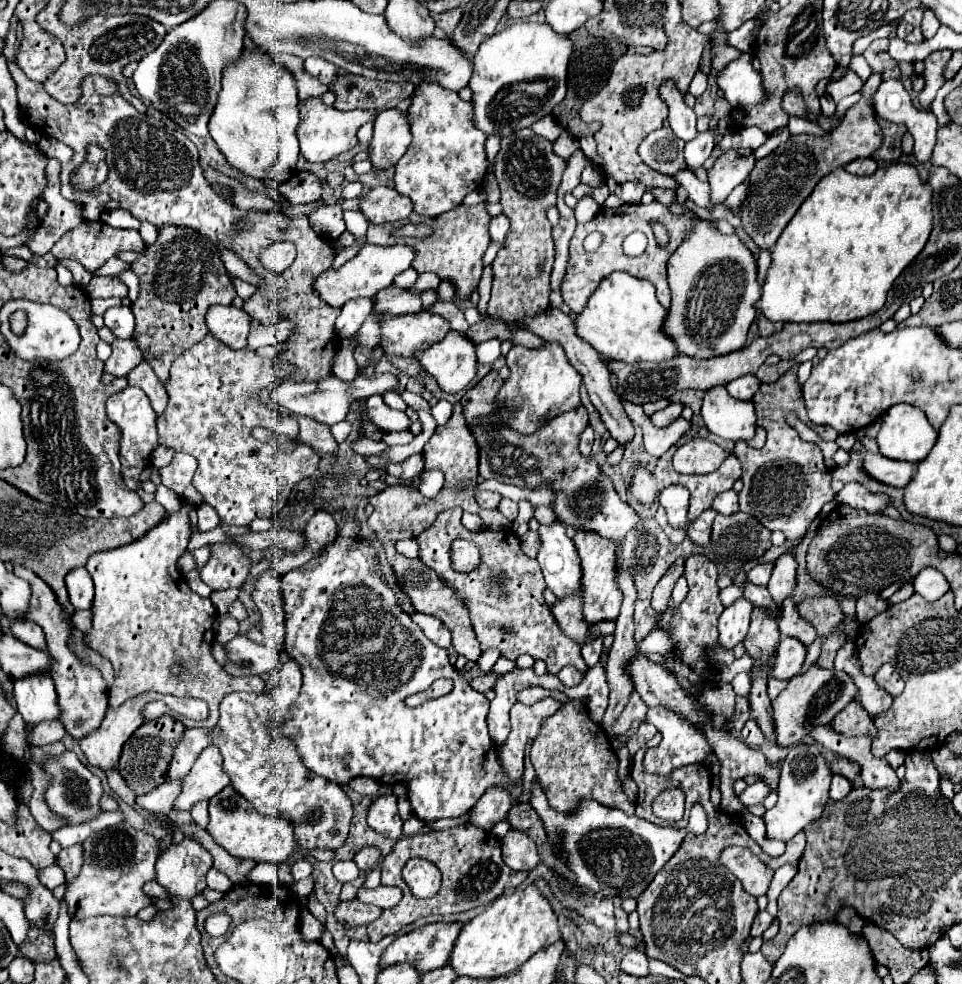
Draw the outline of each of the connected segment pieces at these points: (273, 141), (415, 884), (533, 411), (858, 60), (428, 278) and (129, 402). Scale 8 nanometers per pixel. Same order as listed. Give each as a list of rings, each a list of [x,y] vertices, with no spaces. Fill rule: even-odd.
[[[260,50],[242,52],[236,64],[228,66],[224,72],[218,104],[208,122],[210,136],[214,138],[218,150],[226,156],[228,164],[256,180],[274,180],[278,184],[290,180],[294,176],[298,154],[300,154],[298,138],[296,138],[298,124],[300,124],[300,116],[298,116],[297,88],[290,72],[284,66],[274,64],[274,60],[268,54],[262,54]]]
[[[412,858],[404,866],[404,880],[416,898],[430,898],[440,888],[440,870],[428,860]]]
[[[546,342],[538,350],[514,346],[506,354],[506,366],[512,374],[508,380],[504,380],[504,386],[498,392],[494,412],[498,412],[502,424],[514,428],[518,434],[528,436],[532,432],[532,420],[546,420],[546,414],[562,414],[580,408],[582,402],[578,388],[582,384],[582,376],[566,360],[560,344]],[[548,404],[554,404],[554,408],[548,410]]]
[[[856,55],[851,58],[849,67],[865,82],[870,76],[872,70],[862,55]]]
[[[424,272],[424,274],[420,274],[420,276],[418,276],[416,284],[412,284],[408,290],[410,290],[410,294],[420,296],[420,294],[422,294],[422,292],[426,292],[426,290],[436,290],[436,288],[438,288],[438,284],[440,284],[440,278],[438,278],[438,276]]]
[[[128,386],[126,390],[116,392],[106,400],[106,416],[112,424],[116,424],[120,428],[120,456],[130,466],[146,468],[150,464],[150,454],[158,444],[156,414],[150,406],[148,396],[142,390],[138,390],[136,386]]]

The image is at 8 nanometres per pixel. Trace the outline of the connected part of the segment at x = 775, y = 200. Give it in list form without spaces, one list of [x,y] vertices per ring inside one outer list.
[[[862,98],[858,104],[854,104],[846,112],[846,118],[840,122],[840,126],[826,136],[812,136],[812,134],[790,136],[788,142],[780,144],[766,158],[756,160],[748,176],[750,182],[748,196],[740,206],[740,220],[744,232],[752,238],[752,242],[760,250],[770,250],[778,240],[780,232],[796,214],[796,210],[802,206],[802,202],[812,194],[814,186],[826,174],[830,174],[834,168],[846,166],[856,158],[872,156],[872,152],[880,146],[880,142],[882,142],[882,132],[878,122],[874,120],[872,102],[868,98]]]

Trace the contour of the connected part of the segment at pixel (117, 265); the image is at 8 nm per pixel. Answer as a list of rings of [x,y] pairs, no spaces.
[[[110,258],[102,268],[98,268],[98,270],[94,272],[94,276],[106,276],[106,274],[114,274],[114,276],[118,276],[118,274],[120,274],[122,270],[126,270],[126,268],[130,268],[130,264],[118,260],[118,258]]]

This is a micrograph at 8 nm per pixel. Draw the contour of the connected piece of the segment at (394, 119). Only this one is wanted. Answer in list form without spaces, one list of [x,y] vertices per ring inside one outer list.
[[[396,108],[380,112],[374,122],[372,140],[368,144],[368,160],[372,162],[372,168],[380,172],[394,166],[400,160],[400,156],[408,150],[410,140],[412,136],[406,114],[398,112]]]

